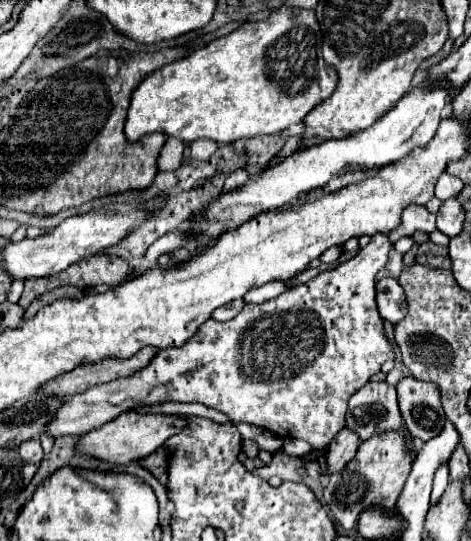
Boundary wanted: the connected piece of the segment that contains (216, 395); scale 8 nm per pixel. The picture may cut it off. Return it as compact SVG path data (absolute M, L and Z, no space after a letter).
M377 232L353 260L321 272L311 282L285 290L269 302L245 304L239 316L227 322L207 320L201 324L197 334L187 340L187 344L159 350L153 360L133 376L93 386L87 392L69 398L67 404L59 408L47 432L53 436L83 436L95 428L101 428L119 414L141 406L161 402L199 402L227 414L235 424L247 422L271 430L281 438L299 438L317 450L327 446L345 426L349 396L357 392L357 388L361 388L373 374L377 374L385 360L395 358L375 304L375 274L387 264L391 246L389 236Z

